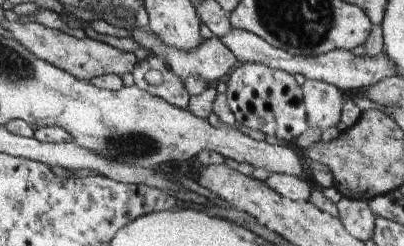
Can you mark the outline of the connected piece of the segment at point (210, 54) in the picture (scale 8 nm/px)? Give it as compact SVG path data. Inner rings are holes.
M136 27L132 32L132 38L147 50L151 50L159 58L163 59L168 67L184 81L190 76L200 76L207 84L216 84L224 74L229 74L231 68L235 66L237 57L231 52L225 43L215 35L208 39L203 39L194 49L180 49L167 44L158 34L150 28Z

